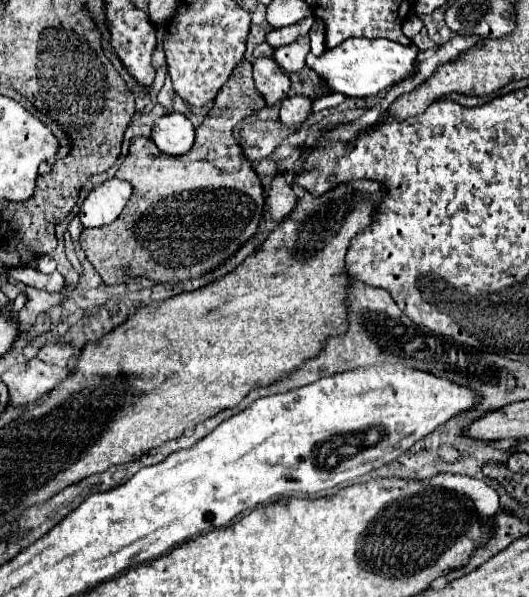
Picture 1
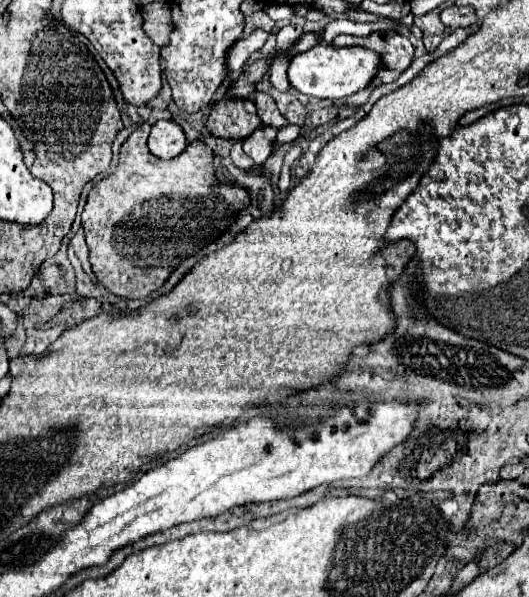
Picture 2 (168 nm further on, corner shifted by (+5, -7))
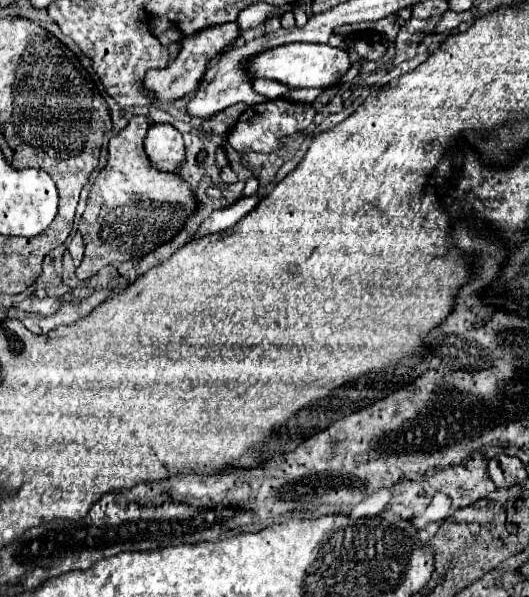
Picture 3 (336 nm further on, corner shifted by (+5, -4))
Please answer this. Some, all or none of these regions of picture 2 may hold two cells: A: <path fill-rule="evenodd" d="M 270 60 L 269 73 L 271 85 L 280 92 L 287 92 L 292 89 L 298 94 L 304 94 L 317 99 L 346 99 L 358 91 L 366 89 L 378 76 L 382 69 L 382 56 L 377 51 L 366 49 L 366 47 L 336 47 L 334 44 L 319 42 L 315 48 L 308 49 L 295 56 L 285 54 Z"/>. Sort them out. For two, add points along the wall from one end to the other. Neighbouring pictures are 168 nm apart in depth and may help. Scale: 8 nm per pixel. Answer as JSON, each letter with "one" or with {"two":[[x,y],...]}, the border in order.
{"A":{"two":[[292,56],[287,67],[287,78],[291,88]]}}

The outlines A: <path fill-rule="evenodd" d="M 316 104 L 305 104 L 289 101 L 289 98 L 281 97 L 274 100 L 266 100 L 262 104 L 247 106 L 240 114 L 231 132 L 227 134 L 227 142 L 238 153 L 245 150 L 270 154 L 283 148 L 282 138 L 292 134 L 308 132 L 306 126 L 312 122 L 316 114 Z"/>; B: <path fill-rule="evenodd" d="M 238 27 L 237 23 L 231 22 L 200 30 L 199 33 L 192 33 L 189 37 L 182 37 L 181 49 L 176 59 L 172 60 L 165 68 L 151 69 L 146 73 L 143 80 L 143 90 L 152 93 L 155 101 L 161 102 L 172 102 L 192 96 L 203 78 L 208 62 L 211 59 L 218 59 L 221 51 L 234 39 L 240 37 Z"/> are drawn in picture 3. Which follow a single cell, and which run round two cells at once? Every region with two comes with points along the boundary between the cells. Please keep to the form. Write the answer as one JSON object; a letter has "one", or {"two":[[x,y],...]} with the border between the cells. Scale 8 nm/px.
{"A":"one","B":"one"}

